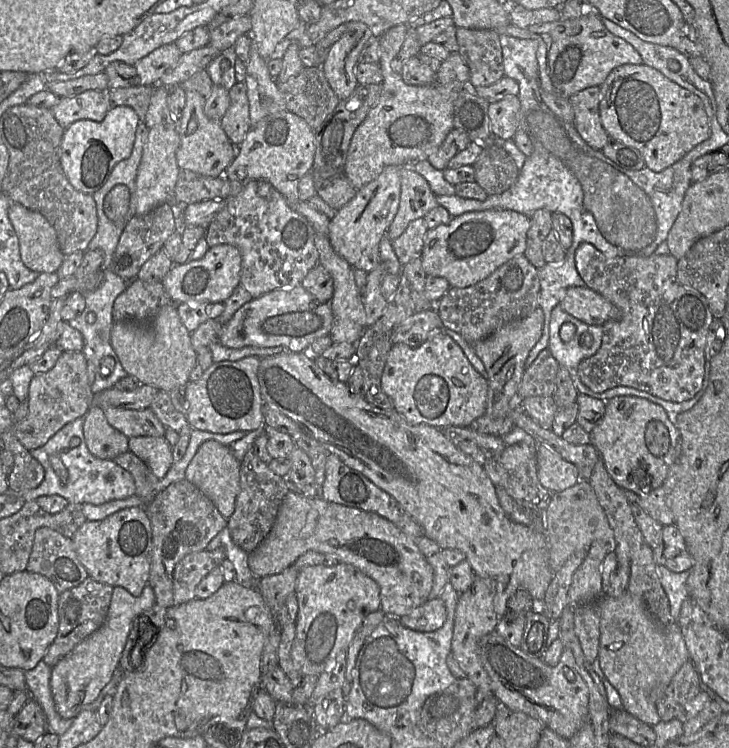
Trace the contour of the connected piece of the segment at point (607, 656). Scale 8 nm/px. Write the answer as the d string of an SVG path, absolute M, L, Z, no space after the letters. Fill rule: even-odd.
M628 591L618 597L604 596L600 609L598 664L606 679L618 690L622 700L622 709L646 724L656 725L661 720L655 705L656 699L681 666L689 660L689 652L681 629L676 621L667 626L657 624L649 614L643 600Z

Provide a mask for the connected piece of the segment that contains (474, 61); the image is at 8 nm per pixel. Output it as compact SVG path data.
M457 28L458 53L470 69L469 87L487 87L504 76L500 34L496 30Z

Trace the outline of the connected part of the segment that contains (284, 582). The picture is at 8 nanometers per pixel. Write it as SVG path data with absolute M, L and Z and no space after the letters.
M291 565L281 573L265 576L258 580L257 589L274 614L274 619L275 613L280 609L286 598L295 594L298 572L299 570Z

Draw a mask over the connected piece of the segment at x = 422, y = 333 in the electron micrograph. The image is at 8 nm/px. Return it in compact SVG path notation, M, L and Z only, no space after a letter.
M436 308L414 313L406 319L393 333L393 345L403 343L416 347L423 343L430 334L442 331L441 318Z

